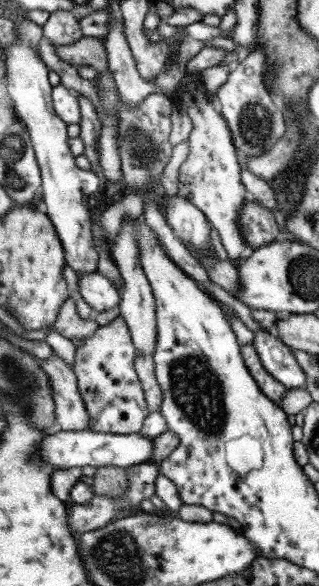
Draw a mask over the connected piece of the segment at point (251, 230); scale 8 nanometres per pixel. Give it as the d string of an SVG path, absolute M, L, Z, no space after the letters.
M247 200L240 214L240 226L243 227L241 231L244 232L245 239L253 250L271 245L281 234L281 228L275 222L273 212L260 203L250 200Z

